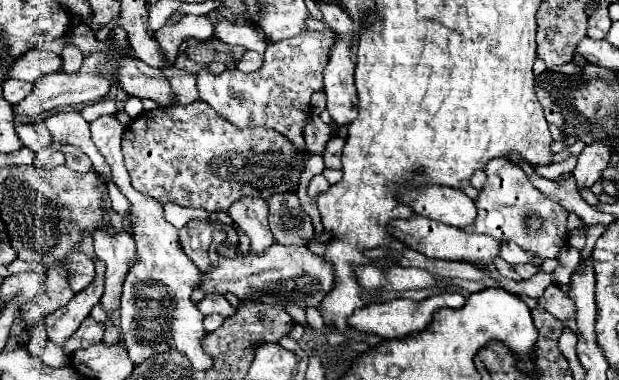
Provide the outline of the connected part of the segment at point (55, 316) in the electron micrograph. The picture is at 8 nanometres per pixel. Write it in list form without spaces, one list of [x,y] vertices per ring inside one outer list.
[[[95,260],[95,280],[85,290],[75,294],[69,304],[43,318],[51,342],[63,346],[65,340],[81,326],[81,322],[89,316],[91,308],[101,300],[103,282],[105,282],[105,264]]]

